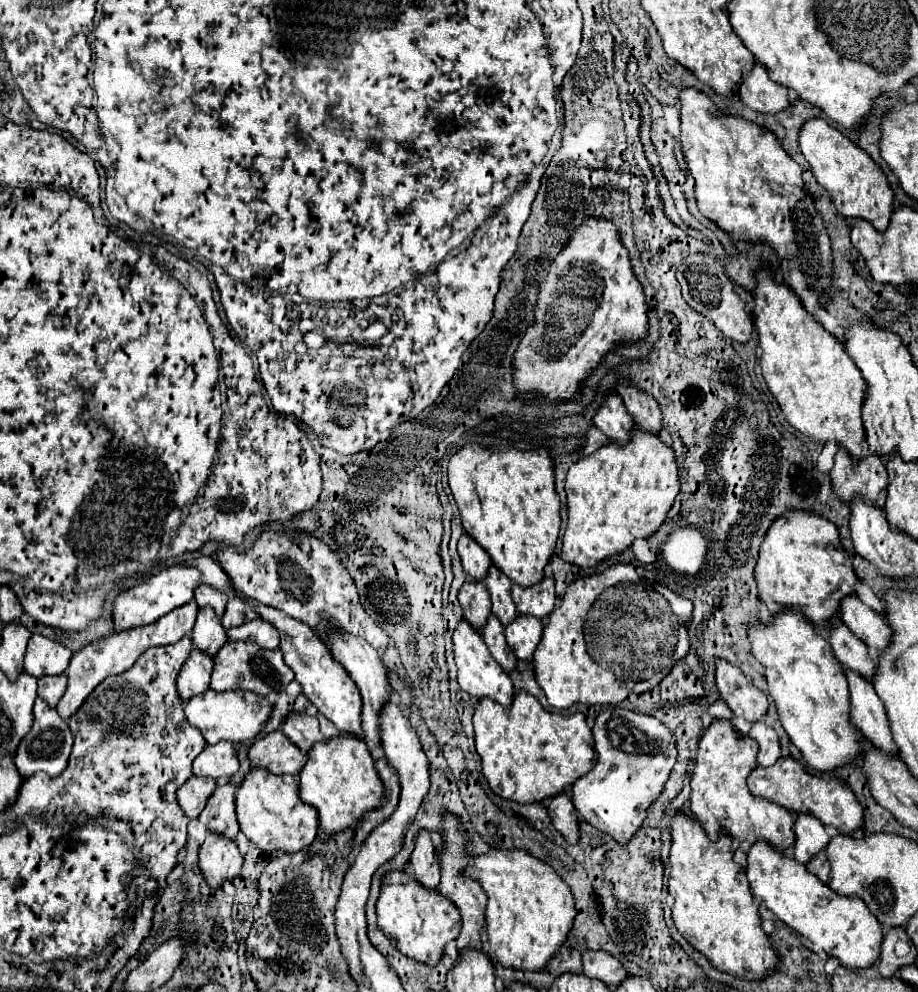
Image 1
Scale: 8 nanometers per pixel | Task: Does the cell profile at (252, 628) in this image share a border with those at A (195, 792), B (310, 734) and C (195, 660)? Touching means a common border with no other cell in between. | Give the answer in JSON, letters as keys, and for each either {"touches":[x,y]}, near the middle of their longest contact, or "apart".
{"A":"apart","B":"apart","C":"apart"}

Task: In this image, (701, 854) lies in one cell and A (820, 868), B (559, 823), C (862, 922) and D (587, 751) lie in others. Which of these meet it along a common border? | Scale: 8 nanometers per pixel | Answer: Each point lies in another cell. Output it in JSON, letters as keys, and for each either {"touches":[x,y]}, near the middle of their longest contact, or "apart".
{"A":"apart","B":"apart","C":{"touches":[748,882]},"D":"apart"}

